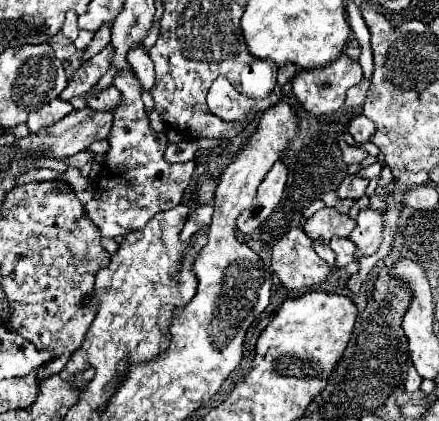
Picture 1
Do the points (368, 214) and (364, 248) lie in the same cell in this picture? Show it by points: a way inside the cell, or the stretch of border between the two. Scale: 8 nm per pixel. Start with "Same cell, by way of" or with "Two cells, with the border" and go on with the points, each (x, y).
Same cell, by way of (373, 234)

